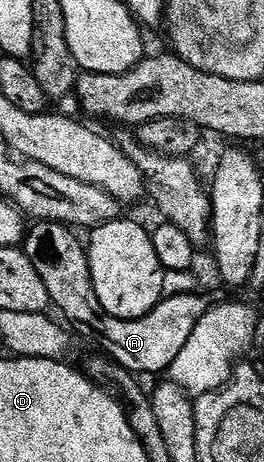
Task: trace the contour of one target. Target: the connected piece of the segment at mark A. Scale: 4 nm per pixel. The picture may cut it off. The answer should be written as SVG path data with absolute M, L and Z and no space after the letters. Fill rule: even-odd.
M37 222L27 230L22 250L36 271L40 272L44 285L48 287L51 304L60 309L80 334L100 343L103 347L101 350L128 372L142 377L167 372L188 343L196 323L212 307L212 301L195 291L165 296L147 316L140 319L124 320L108 315L96 297L89 254L76 236L71 228L58 222Z

